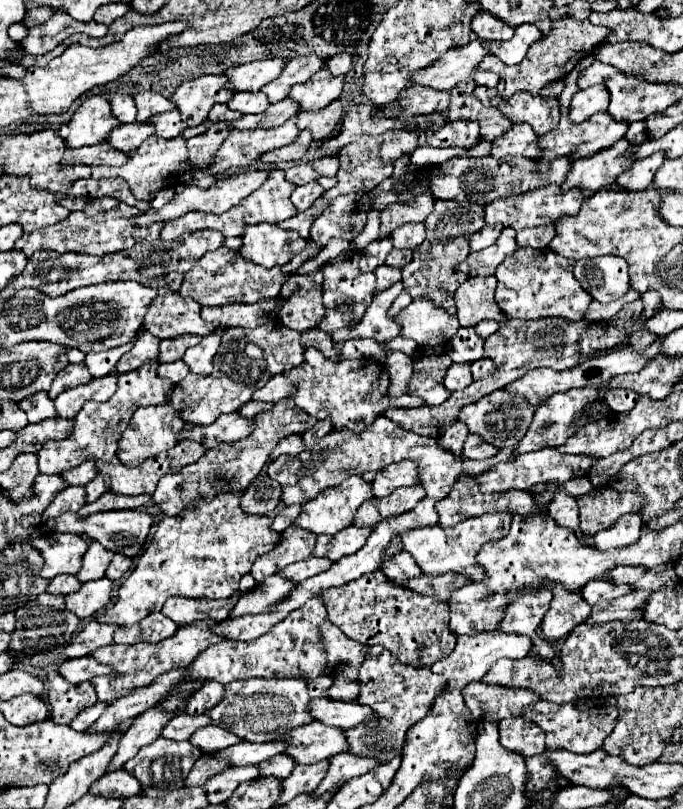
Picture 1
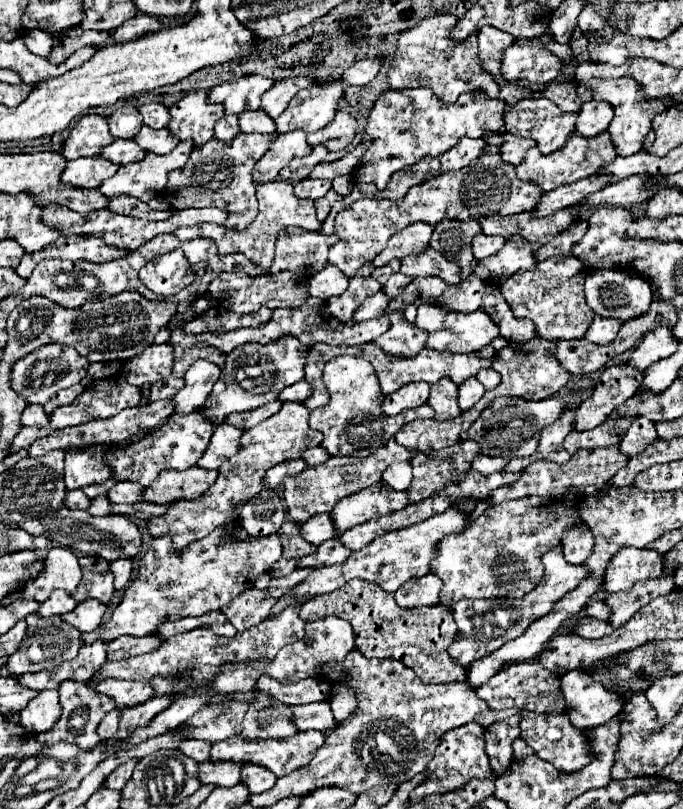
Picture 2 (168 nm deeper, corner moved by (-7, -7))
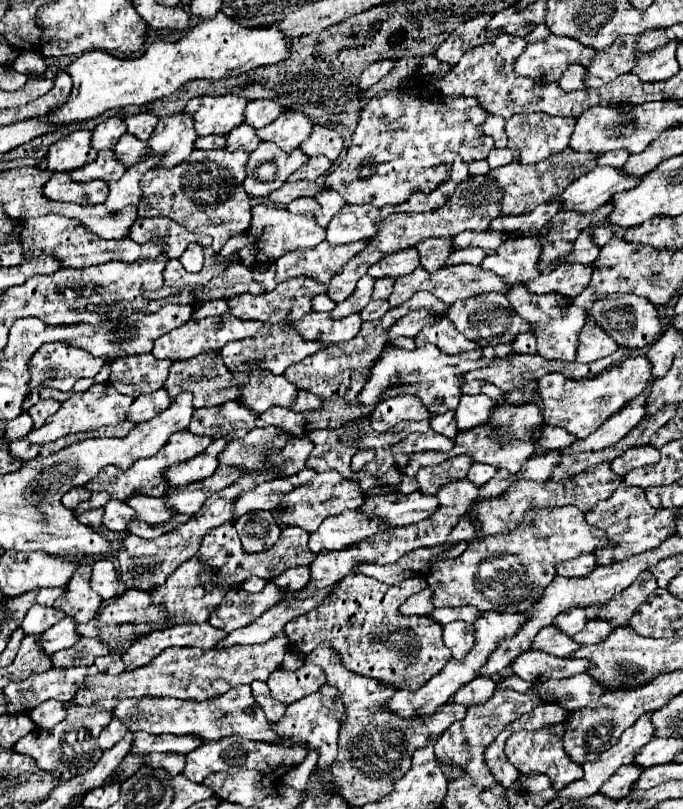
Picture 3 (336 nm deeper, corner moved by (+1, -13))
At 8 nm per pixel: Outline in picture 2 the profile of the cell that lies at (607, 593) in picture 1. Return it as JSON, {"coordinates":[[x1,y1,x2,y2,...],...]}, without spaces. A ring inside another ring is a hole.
{"coordinates":[[589,600,589,604,585,606,585,612,597,620,609,618,609,606,603,600]]}

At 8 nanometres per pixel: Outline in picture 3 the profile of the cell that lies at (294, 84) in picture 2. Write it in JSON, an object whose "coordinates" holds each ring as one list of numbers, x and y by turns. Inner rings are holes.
{"coordinates":[[253,100,253,102,247,102,247,108,245,108,245,122,249,126,253,126,255,130,271,124,279,114,281,114,281,106,275,104,273,100]]}

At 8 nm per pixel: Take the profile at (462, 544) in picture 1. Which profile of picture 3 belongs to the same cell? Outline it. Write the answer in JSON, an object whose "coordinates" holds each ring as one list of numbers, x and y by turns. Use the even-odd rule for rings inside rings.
{"coordinates":[[575,506,537,510,535,514,533,524,525,524,511,534,471,540,461,556,437,562,427,576,433,592,433,606,455,608,471,604,483,612,525,612,553,582,559,562,613,546,601,530,587,524,585,514]]}

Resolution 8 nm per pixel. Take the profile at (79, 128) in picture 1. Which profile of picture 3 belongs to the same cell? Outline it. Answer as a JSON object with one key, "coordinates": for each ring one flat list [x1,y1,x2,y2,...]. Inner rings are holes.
{"coordinates":[[77,130,63,136,47,152,47,170,49,172,69,172,79,166,85,166,97,158,97,152,91,148,91,132]]}

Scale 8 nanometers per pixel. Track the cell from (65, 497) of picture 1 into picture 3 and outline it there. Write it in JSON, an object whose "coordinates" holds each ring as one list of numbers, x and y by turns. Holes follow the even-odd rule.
{"coordinates":[[109,500,105,506,105,516,103,516,103,524,111,530,111,532,127,532,127,524,131,520,135,520,137,514,133,508,129,508,125,502,121,500]]}

